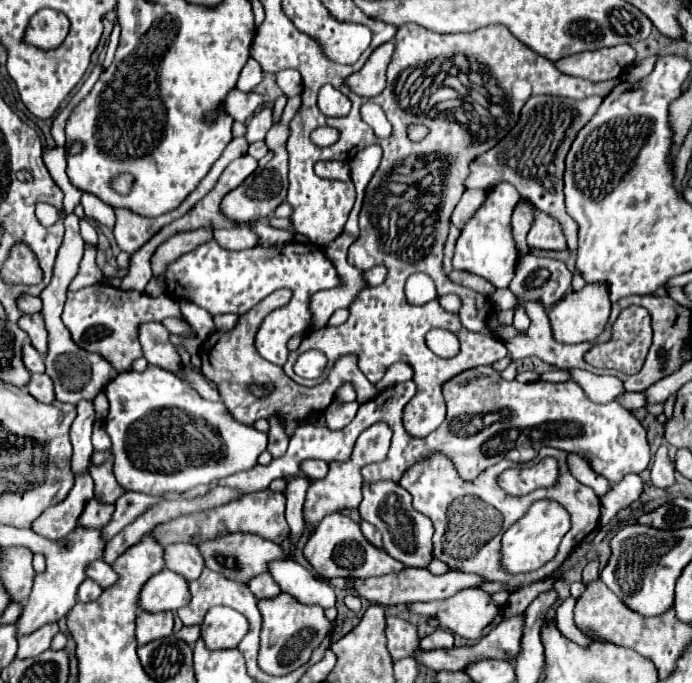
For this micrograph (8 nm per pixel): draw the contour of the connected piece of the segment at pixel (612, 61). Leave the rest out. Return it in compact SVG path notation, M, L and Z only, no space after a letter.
M620 44L612 48L600 48L592 52L580 52L556 62L556 68L568 76L586 78L590 82L602 82L618 78L624 70L632 66L636 50L630 44Z

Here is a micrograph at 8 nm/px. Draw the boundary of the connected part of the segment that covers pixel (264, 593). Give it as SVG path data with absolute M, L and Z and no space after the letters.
M266 574L266 576L256 576L254 580L250 580L250 590L256 594L256 598L258 600L262 600L262 598L274 598L274 596L278 596L282 590L280 590L280 586L274 582L274 578L270 576L270 574Z

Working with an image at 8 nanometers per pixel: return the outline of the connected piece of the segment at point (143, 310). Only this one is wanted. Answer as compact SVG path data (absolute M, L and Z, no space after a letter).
M94 284L78 292L68 292L62 322L80 348L84 348L86 352L100 354L114 366L116 372L126 372L132 368L132 362L142 356L142 346L138 342L138 326L144 322L177 316L182 316L178 300L166 294L152 298L144 292L124 292L108 284Z

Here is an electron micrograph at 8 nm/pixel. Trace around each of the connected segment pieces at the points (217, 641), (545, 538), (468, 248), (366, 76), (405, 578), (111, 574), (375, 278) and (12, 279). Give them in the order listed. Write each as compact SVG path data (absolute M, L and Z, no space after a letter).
M216 606L208 610L204 622L202 622L202 640L210 650L222 650L222 648L236 648L240 640L248 634L250 624L232 608Z
M538 500L534 502L528 512L506 530L502 538L502 556L504 556L504 566L508 572L530 572L540 566L544 566L548 560L554 558L558 544L566 532L570 530L570 514L560 506L554 504L554 500Z
M498 184L488 192L486 202L466 222L456 242L456 252L454 252L456 270L474 272L486 278L488 282L492 282L496 288L504 288L510 284L510 280L514 278L514 266L518 260L518 252L512 240L512 226L510 226L510 216L514 206L516 206L516 188L512 188L512 184Z
M386 42L378 46L372 56L366 60L362 70L358 70L354 76L350 76L350 88L364 98L376 96L386 86L386 68L392 58L394 44Z
M404 568L404 570L396 572L396 574L356 580L356 590L358 590L358 596L362 596L362 598L366 598L370 602L378 602L382 606L392 606L392 604L412 604L412 602L444 600L444 598L450 598L450 596L458 594L460 590L478 588L484 582L486 582L484 576L466 574L466 572L458 572L458 570L448 570L446 574L434 576L426 568Z
M96 560L94 564L90 564L90 568L86 570L86 576L96 580L102 588L110 588L118 582L118 574L114 572L114 568L110 564L106 564L104 560Z
M376 266L376 268L368 270L368 272L364 272L364 280L366 280L366 284L370 284L370 286L382 284L384 278L386 278L386 268L384 268L384 266Z
M18 244L2 266L2 276L8 284L38 284L38 280L42 280L42 270L34 254L30 254L30 248Z

